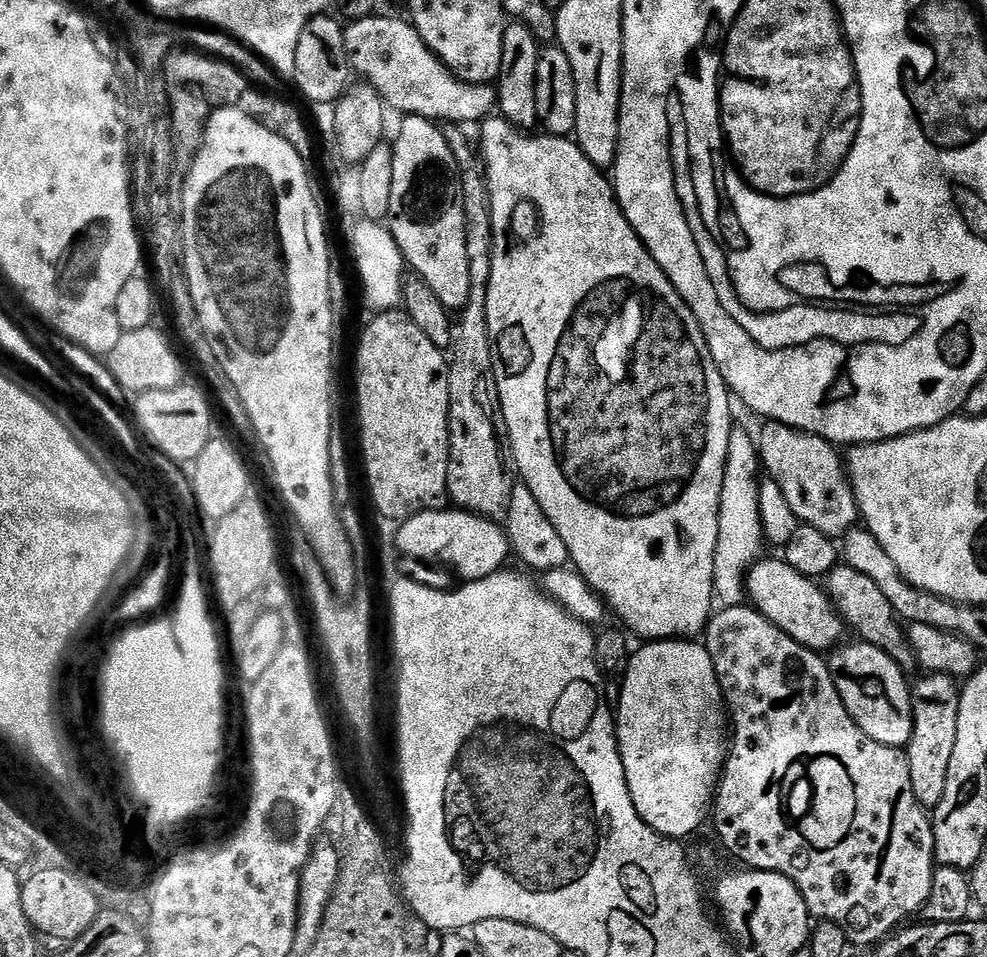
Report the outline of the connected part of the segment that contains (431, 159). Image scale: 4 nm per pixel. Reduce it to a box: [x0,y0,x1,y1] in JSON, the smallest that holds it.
[387,115,470,310]

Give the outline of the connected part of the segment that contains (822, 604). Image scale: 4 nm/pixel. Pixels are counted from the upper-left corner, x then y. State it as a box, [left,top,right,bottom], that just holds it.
[746,558,846,654]

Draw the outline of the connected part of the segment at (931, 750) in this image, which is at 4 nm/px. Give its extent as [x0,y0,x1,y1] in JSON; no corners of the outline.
[905,673,960,810]

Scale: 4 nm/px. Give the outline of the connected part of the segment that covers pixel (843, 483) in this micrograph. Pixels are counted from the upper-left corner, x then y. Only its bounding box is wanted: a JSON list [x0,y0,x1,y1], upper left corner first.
[758,420,860,538]

